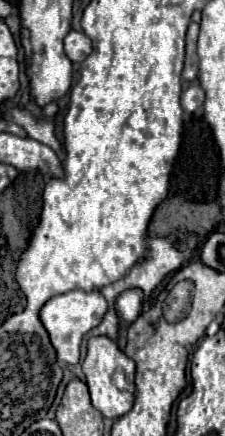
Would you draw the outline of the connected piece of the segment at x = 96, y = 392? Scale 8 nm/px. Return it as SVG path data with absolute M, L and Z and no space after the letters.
M104 335L88 339L88 353L86 353L82 371L86 375L92 405L104 417L118 419L132 409L132 401L134 401L134 361L130 357L126 357L126 353L118 347L116 341L108 339Z

